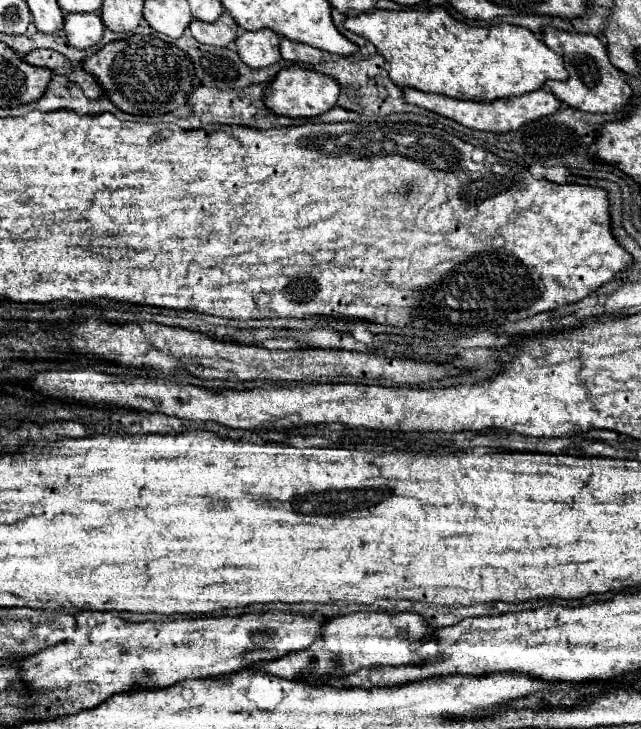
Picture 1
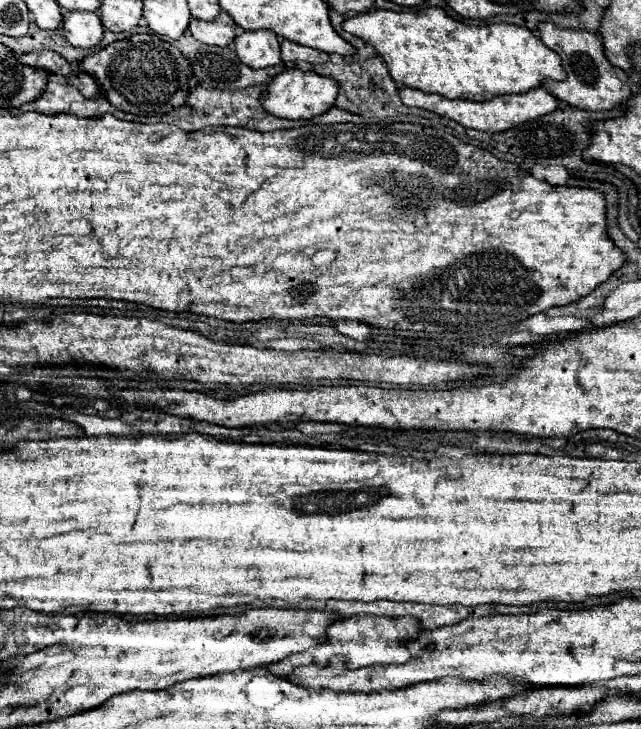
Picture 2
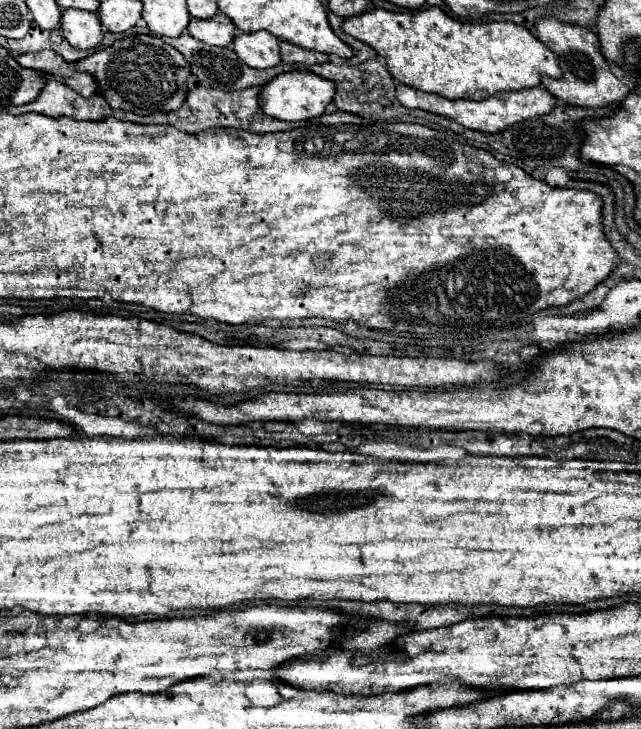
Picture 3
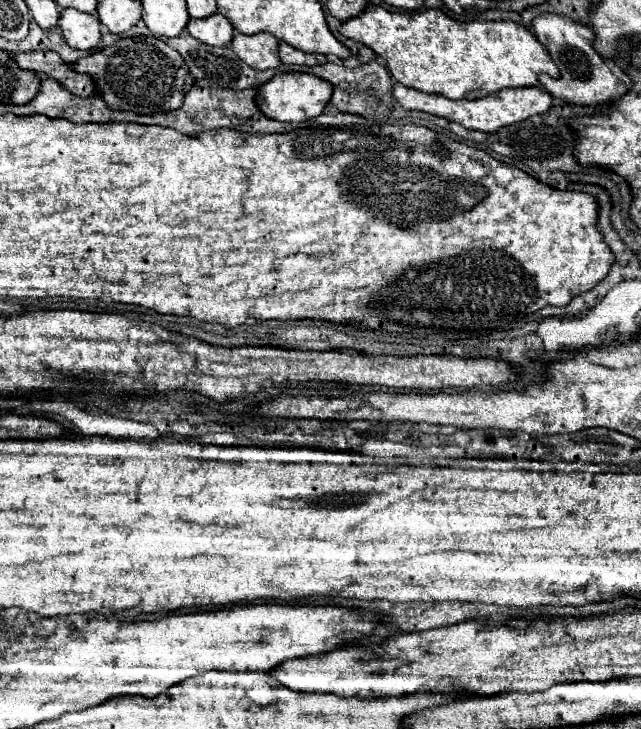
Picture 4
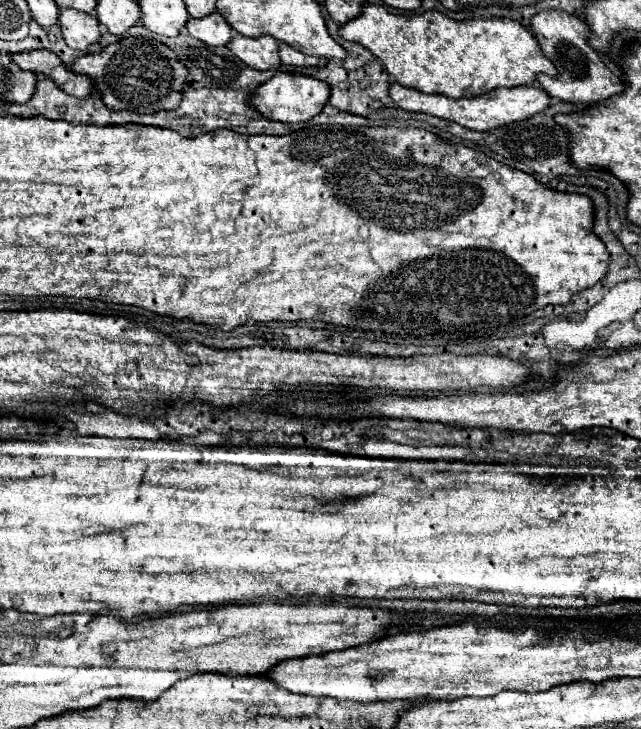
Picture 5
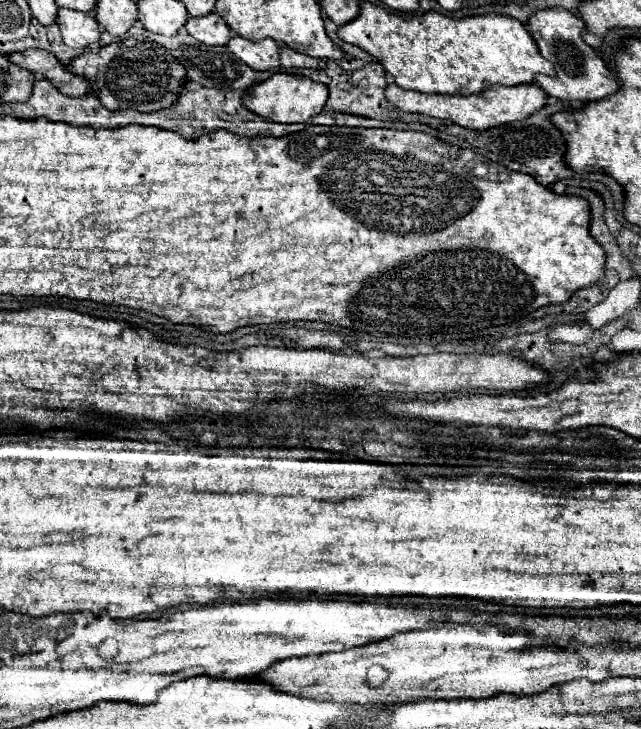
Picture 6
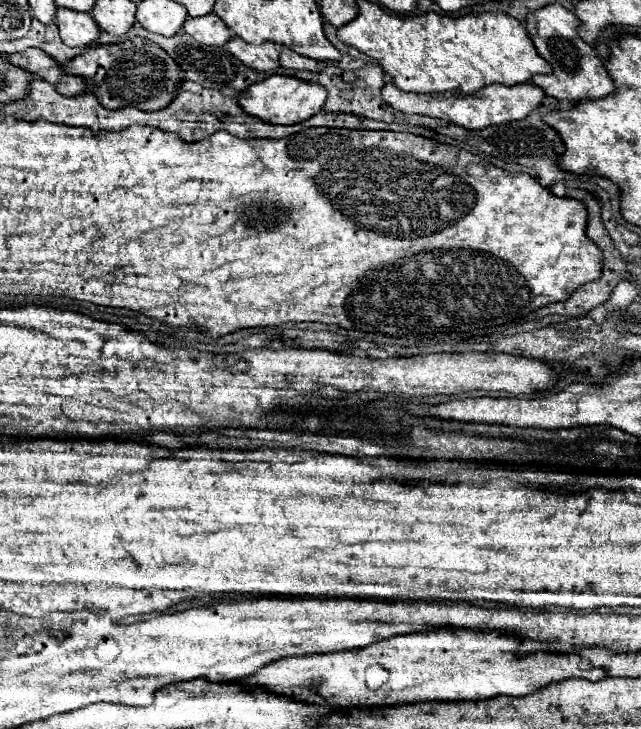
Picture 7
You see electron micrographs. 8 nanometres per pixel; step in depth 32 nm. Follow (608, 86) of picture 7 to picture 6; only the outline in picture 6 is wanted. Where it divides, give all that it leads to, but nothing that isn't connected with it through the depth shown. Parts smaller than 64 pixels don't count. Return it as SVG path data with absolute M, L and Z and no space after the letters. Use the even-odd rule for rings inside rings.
M554 6L554 8L544 8L528 18L528 32L534 38L540 54L552 62L556 74L554 76L544 76L536 74L534 84L538 84L548 96L554 96L564 102L594 102L608 98L618 90L614 74L606 68L602 58L596 54L594 48L590 48L582 40L582 26L584 22L570 14L568 10Z

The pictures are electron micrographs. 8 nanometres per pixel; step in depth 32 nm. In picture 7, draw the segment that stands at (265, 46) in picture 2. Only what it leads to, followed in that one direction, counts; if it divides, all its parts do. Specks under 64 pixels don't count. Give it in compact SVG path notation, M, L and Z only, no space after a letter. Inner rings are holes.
M238 36L230 38L226 48L248 68L256 70L256 72L274 72L280 64L278 64L278 46L272 42L264 42L264 44L248 44L244 40L240 40Z

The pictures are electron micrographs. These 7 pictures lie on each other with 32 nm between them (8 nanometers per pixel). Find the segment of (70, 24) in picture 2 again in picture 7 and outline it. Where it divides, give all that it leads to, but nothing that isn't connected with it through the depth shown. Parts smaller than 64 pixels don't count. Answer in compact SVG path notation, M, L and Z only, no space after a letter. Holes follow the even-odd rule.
M58 8L54 22L56 22L56 26L60 30L60 38L66 46L78 46L78 48L90 46L92 42L96 42L98 34L100 34L94 18L84 12Z

